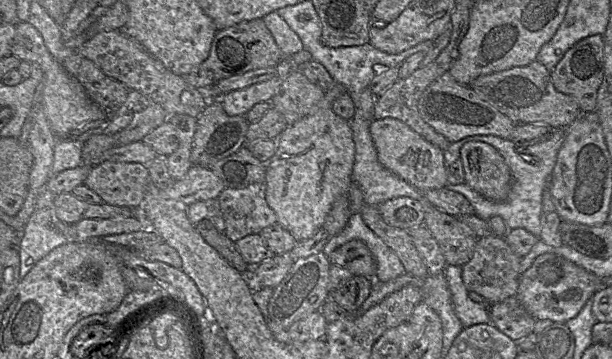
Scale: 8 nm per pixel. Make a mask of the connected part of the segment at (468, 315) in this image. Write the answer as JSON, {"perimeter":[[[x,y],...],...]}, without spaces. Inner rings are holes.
{"perimeter":[[[448,265],[444,274],[452,293],[455,313],[463,327],[491,323],[490,306],[492,305],[476,303],[471,300],[463,281],[462,267]]]}

